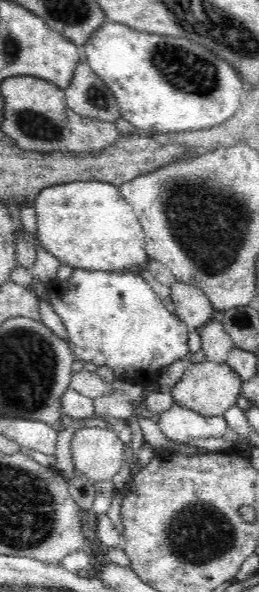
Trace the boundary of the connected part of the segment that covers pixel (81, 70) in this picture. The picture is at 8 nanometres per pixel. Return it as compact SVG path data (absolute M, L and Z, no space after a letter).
M84 56L74 72L73 82L64 91L67 106L72 111L81 117L108 123L123 118L114 94L90 68Z

